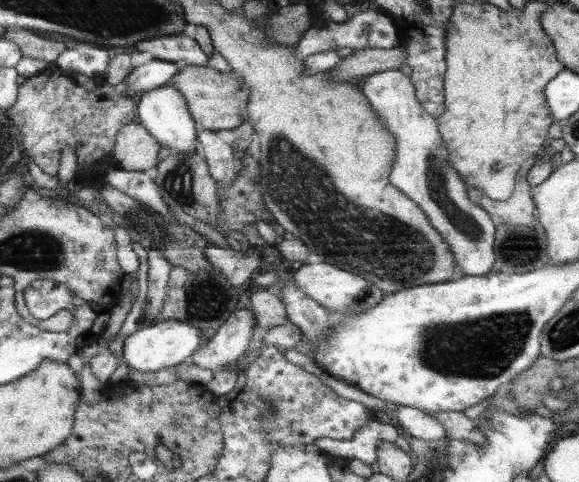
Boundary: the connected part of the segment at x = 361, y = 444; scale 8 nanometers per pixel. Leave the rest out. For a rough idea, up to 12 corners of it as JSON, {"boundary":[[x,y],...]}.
{"boundary":[[372,419],[352,440],[318,438],[330,456],[377,462],[378,442],[395,443],[391,424]]}

